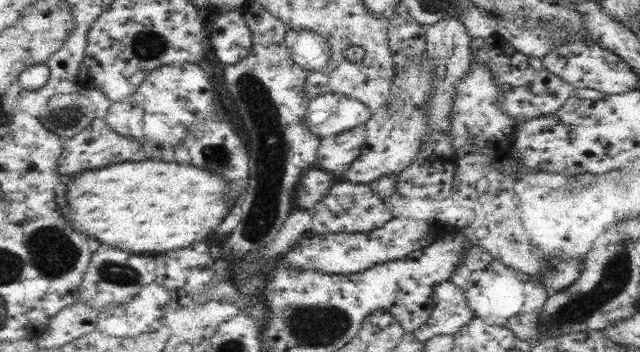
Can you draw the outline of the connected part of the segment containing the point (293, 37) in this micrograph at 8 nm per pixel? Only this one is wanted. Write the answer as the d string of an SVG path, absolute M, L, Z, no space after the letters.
M307 29L287 30L285 44L292 59L308 71L325 71L329 62L331 45L317 31Z

